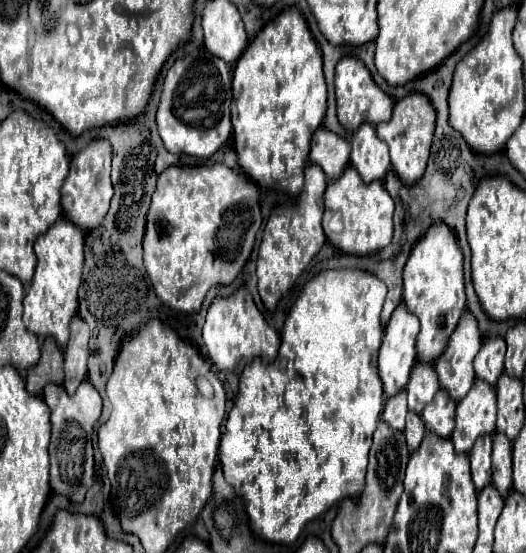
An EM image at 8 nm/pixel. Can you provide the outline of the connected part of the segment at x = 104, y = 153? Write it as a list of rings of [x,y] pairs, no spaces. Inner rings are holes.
[[[106,139],[90,141],[70,161],[70,173],[62,185],[62,211],[68,219],[72,219],[72,223],[76,223],[84,231],[88,231],[90,227],[98,227],[110,207],[112,199],[110,161],[112,161],[112,147]]]

